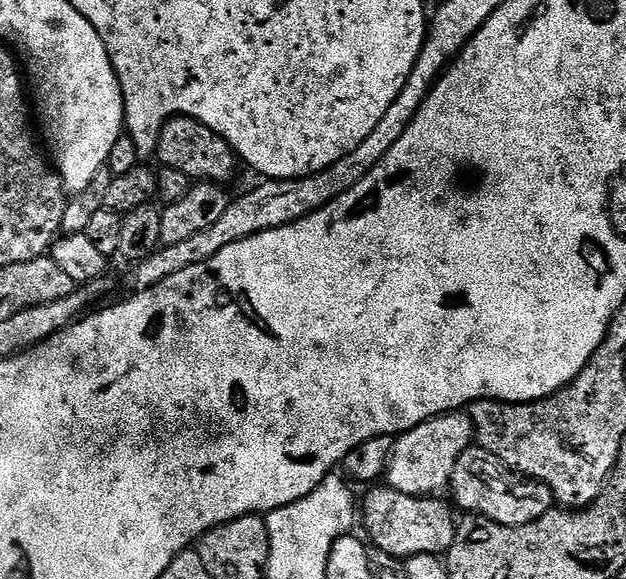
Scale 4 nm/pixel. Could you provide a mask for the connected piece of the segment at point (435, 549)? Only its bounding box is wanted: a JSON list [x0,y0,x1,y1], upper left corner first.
[359,486,458,562]

